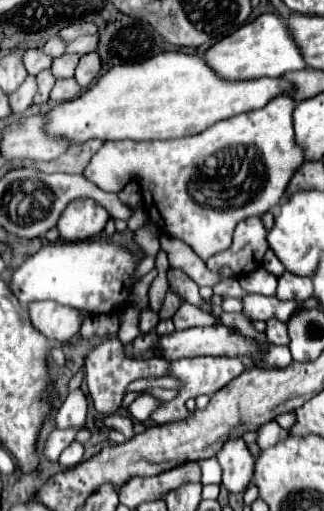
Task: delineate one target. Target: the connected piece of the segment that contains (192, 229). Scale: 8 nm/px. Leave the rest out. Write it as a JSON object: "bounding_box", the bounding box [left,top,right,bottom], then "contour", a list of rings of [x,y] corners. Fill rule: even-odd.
{"bounding_box":[83,96,305,260],"contour":[[[275,96],[263,108],[215,122],[195,136],[149,142],[105,142],[83,174],[105,192],[119,192],[131,178],[135,178],[141,186],[145,204],[143,210],[157,224],[157,228],[163,234],[183,240],[201,260],[209,260],[213,254],[225,250],[231,244],[233,230],[241,220],[249,216],[261,216],[271,206],[281,202],[291,176],[305,160],[303,150],[295,144],[293,138],[293,108],[295,100],[289,96]]]}

